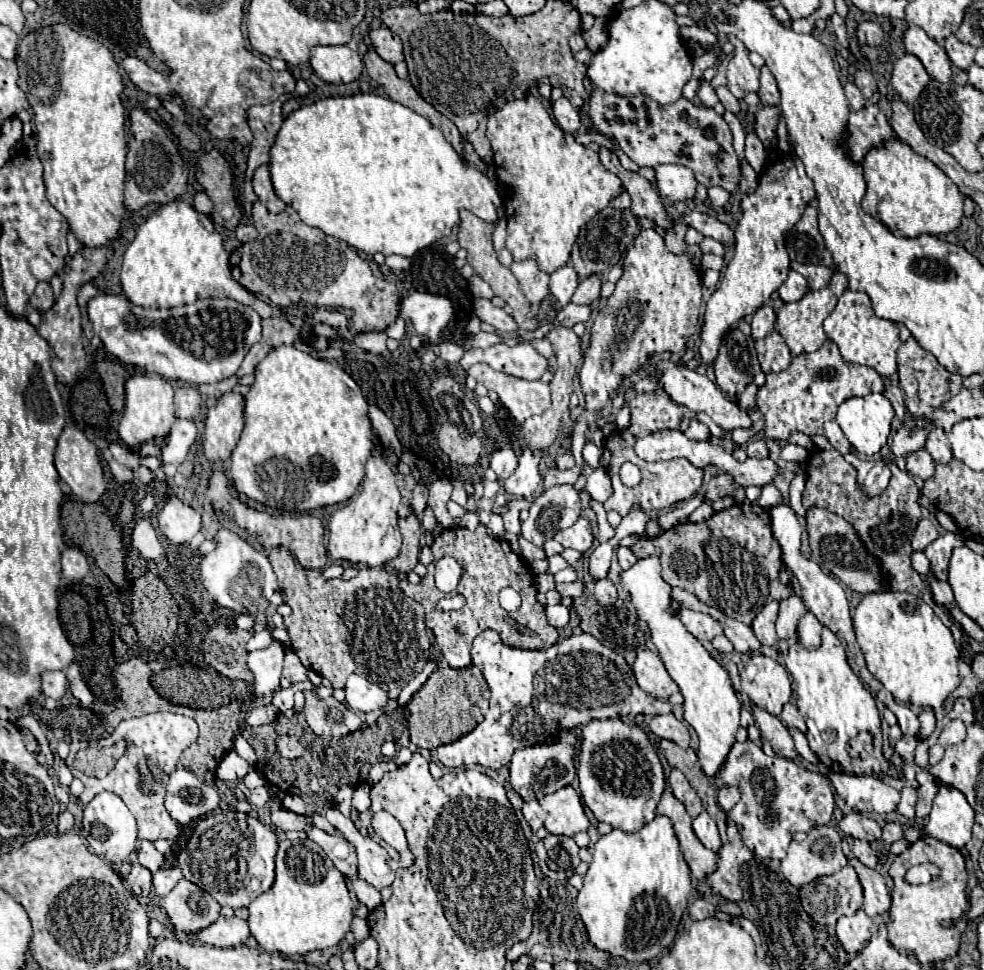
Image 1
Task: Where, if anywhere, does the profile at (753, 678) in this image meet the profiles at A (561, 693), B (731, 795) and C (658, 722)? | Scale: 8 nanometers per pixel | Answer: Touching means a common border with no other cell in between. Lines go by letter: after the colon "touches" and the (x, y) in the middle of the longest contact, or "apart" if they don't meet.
A: apart
B: apart
C: apart

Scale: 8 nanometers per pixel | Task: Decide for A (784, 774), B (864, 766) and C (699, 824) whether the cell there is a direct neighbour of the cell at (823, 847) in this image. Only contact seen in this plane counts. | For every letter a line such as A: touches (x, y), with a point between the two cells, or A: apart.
A: touches (818, 826)
B: apart
C: apart

